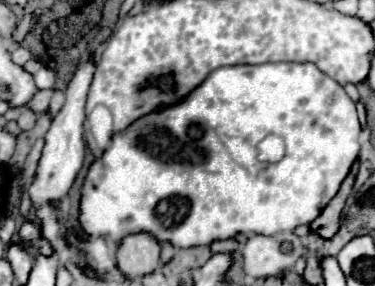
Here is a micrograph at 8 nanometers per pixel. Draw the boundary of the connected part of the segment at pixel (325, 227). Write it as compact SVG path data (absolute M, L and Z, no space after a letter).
M352 170L352 172L346 176L346 180L342 182L338 194L328 202L328 206L322 210L322 214L314 220L312 230L314 230L320 238L330 240L330 238L338 232L340 214L342 214L342 208L344 208L344 202L346 202L346 198L348 198L348 194L350 194L350 188L352 188L352 184L354 184L354 176L356 176L356 172Z

